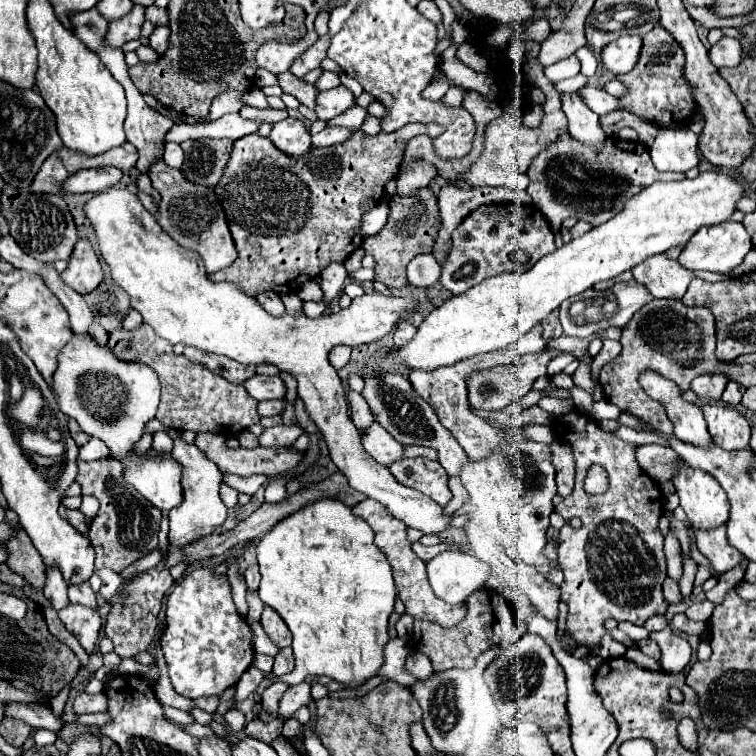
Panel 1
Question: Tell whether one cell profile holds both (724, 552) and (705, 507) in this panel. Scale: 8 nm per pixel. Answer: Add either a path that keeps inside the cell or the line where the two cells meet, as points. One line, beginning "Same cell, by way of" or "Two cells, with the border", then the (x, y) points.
Two cells, with the border (694, 529), (712, 530), (726, 525)

